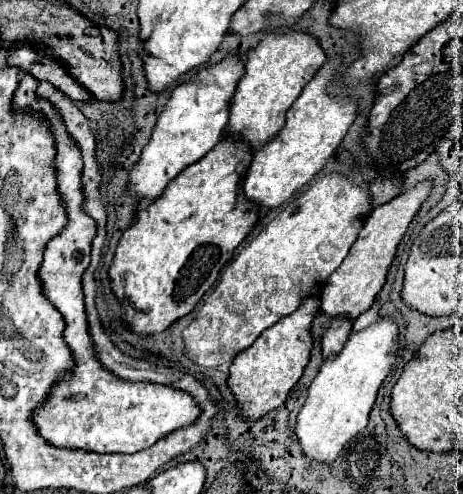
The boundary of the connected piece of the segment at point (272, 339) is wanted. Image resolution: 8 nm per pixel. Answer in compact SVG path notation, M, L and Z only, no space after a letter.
M320 294L304 298L292 314L284 316L280 322L276 322L276 326L264 330L264 334L260 334L260 338L248 350L242 350L234 358L230 366L228 384L240 408L244 410L244 416L256 420L268 414L270 410L278 408L280 404L284 404L288 392L296 386L310 360L314 344L310 326L318 310L320 310Z

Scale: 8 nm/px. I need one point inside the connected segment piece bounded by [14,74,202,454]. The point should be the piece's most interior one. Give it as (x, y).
(93, 409)

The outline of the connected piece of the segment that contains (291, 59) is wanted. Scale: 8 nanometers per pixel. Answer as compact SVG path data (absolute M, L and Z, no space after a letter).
M280 30L266 34L260 44L248 52L246 74L238 82L236 94L232 98L226 130L244 138L254 148L274 138L286 122L288 108L324 62L326 54L320 46L320 40L310 32Z

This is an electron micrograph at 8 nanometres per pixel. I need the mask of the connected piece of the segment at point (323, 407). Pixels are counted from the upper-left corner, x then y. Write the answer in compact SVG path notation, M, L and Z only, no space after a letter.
M378 318L358 332L350 332L336 356L324 360L318 376L308 388L308 398L294 428L304 454L318 462L332 462L340 450L368 424L368 414L376 402L378 388L390 374L398 352L398 322Z

